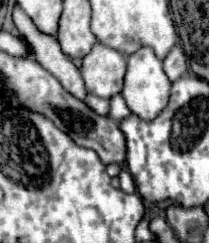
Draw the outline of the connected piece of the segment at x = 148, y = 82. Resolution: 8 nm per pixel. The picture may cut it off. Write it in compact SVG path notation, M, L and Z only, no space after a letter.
M140 47L128 55L122 97L130 111L146 121L154 119L168 105L170 81L152 47Z

